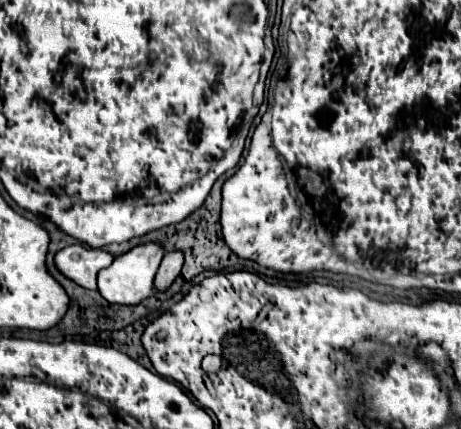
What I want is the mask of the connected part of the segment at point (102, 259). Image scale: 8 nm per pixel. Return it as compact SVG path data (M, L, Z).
M68 245L54 255L56 269L84 289L96 289L98 271L114 261L104 249L90 249L84 245Z

